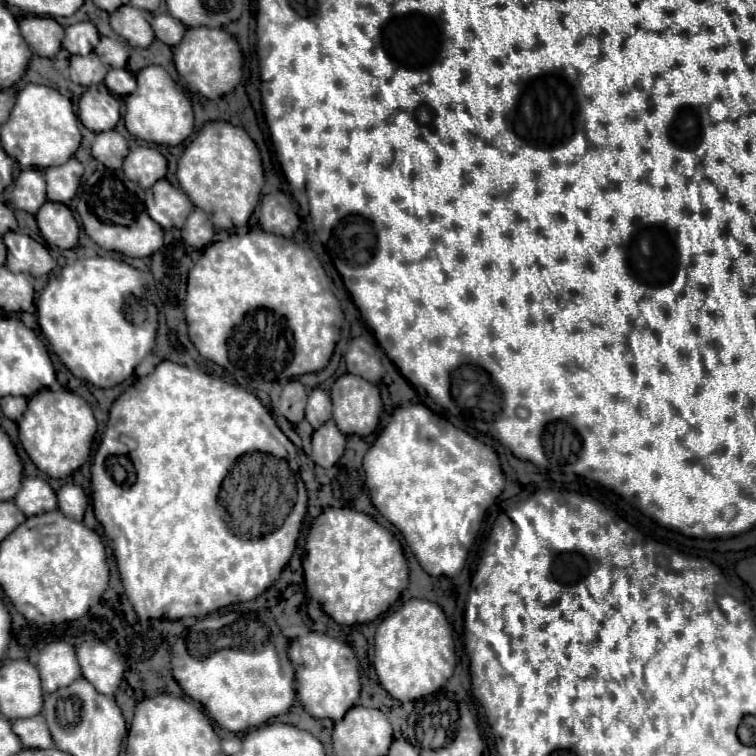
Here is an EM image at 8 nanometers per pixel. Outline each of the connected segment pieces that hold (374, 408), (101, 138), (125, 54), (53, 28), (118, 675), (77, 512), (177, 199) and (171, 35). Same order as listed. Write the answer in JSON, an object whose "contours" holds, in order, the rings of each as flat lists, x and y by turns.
{"contours":[[[343,374,331,386,333,420,343,434,369,436,379,422,381,394,379,388,361,376]],[[117,130,99,132,95,142,93,142,91,152,107,168,119,170,121,164,123,164,123,158,127,156,127,142]],[[101,38,99,46,95,48,95,54,99,54,101,62,111,68,125,68,129,58,129,46,115,38]],[[27,16,19,22,21,34,29,48,39,56,53,58,63,40,63,28,49,16]],[[83,642,77,646,77,660,87,678,101,694,111,696,123,678,123,660,103,642]],[[65,484,65,486,59,488,57,498,59,498,59,510,63,514,67,514,67,518,73,518,77,522,83,520,87,498,85,498,85,492,83,492,81,486]],[[165,178,155,182,153,186,153,196,155,196,155,204,173,220,173,226,181,228,185,218,191,214,193,204,187,198,187,194,181,188,171,186]],[[159,14,159,16,155,16,153,22,151,22,151,26,153,26,153,30,155,30,155,36,157,36,161,42,169,44,169,46,179,44,181,38,183,38,183,34,185,34,185,26,183,26,179,20,171,18,169,14]]]}

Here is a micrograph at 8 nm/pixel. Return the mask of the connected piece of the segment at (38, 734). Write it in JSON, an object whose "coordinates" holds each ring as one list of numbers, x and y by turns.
{"coordinates":[[39,714,35,718,23,718,11,722,11,728,21,738,23,748,47,748,53,746,53,738,45,724,45,718]]}

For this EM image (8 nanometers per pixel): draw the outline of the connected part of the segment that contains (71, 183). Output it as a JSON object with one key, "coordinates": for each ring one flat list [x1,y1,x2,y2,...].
{"coordinates":[[71,158,63,166,47,168,45,180,47,180,47,198,51,202,63,202,69,204,69,200,75,196,79,188,79,180,83,176,83,166]]}

